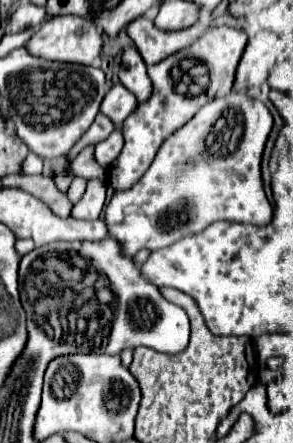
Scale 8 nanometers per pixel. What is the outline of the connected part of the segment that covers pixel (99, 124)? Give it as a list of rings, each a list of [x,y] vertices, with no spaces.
[[[99,112],[93,124],[91,124],[89,132],[85,132],[85,136],[71,148],[71,152],[69,152],[67,156],[73,160],[73,158],[75,158],[87,144],[97,144],[97,142],[105,140],[111,132],[113,132],[113,124],[111,124],[111,120]]]

